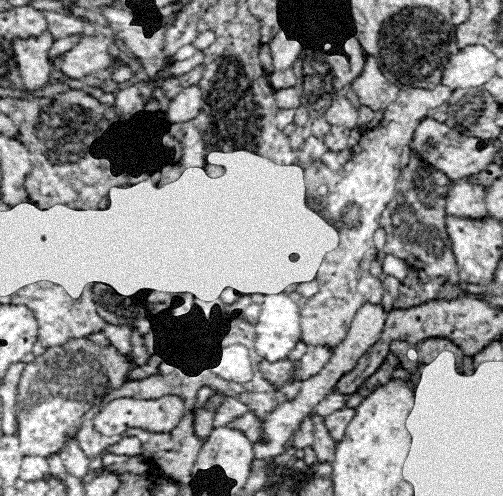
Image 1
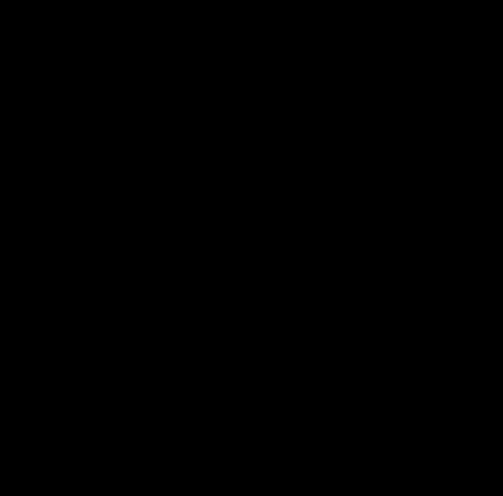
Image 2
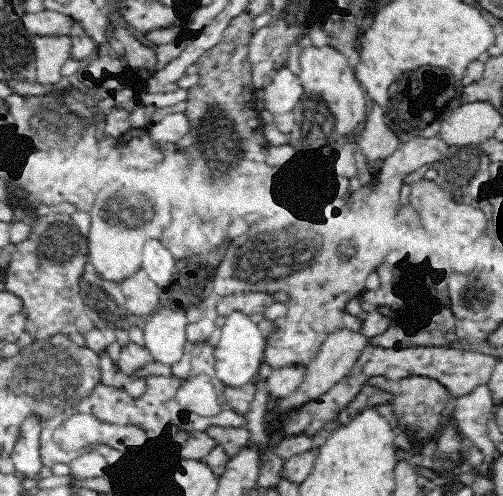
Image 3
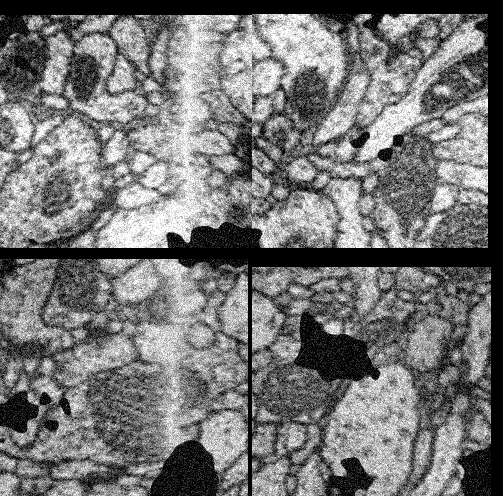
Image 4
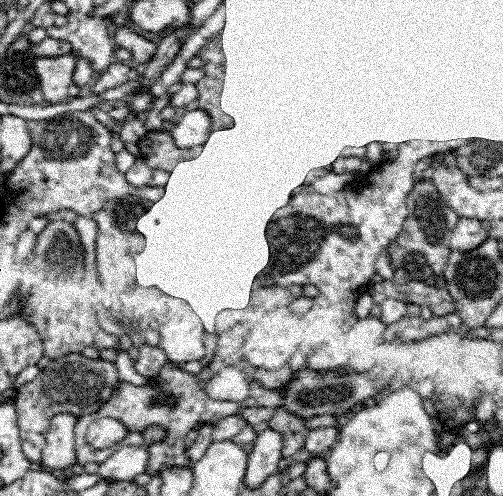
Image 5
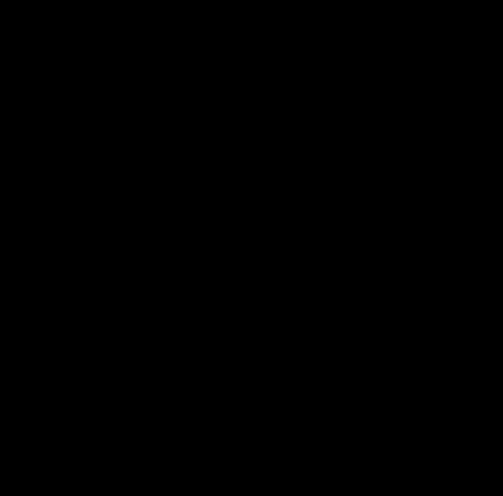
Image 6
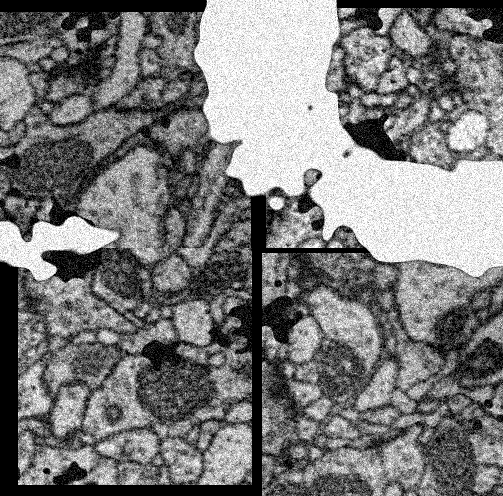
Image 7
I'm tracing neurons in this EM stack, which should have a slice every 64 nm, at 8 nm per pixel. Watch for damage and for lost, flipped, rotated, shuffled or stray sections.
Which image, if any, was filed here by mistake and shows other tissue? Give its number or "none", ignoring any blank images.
none

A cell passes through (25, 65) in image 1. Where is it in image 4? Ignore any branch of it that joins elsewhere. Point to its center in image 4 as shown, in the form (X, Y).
(59, 48)

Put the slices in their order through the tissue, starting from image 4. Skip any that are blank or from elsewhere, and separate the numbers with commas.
4, 7, 5, 3, 1

